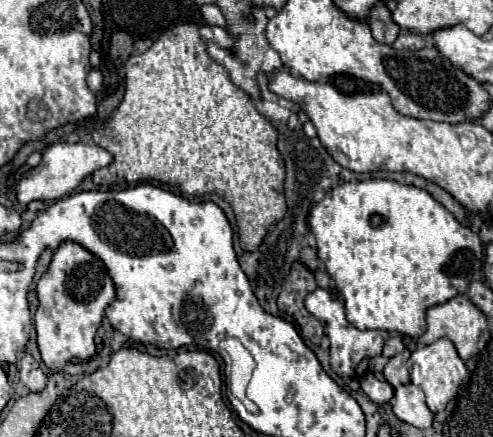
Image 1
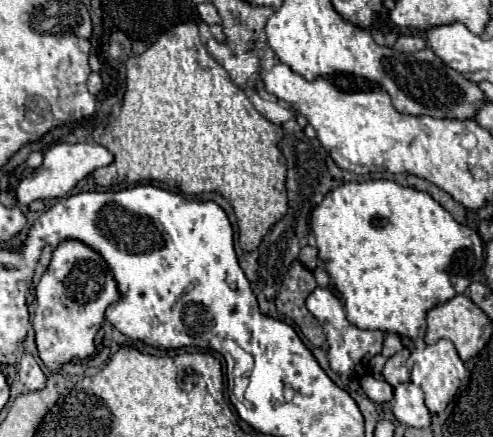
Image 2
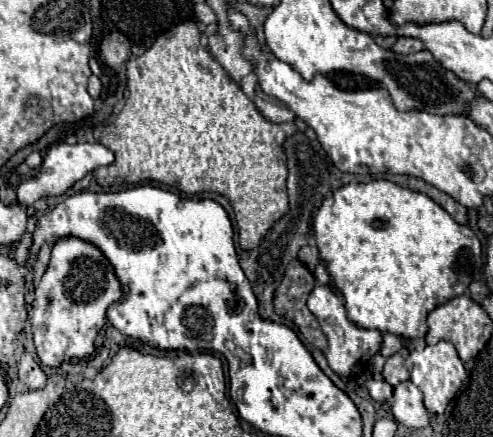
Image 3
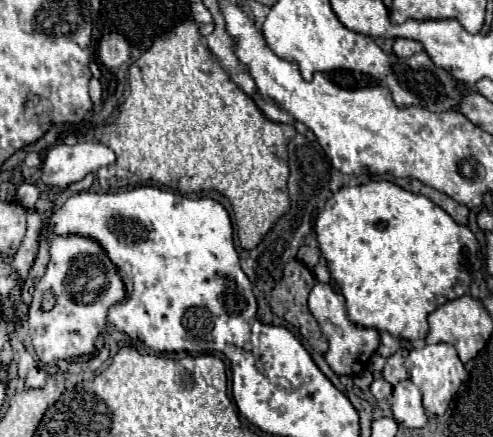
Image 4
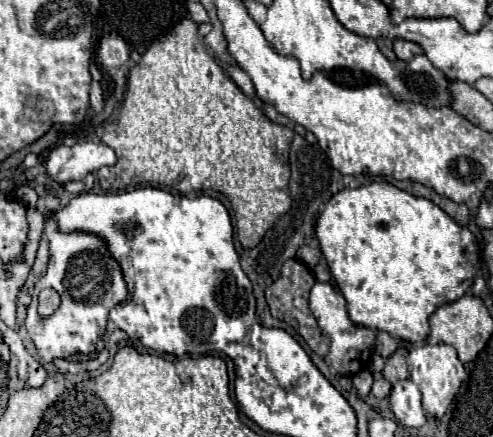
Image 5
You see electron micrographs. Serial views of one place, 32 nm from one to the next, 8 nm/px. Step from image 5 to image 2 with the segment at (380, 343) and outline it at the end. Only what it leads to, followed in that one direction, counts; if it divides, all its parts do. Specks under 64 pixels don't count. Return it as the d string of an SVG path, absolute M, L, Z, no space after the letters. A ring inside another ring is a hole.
M388 334L388 336L386 336L386 340L384 340L382 356L390 358L390 356L394 356L396 352L400 352L402 348L404 348L404 346L402 346L402 340L400 340L400 336L398 336L398 334Z

